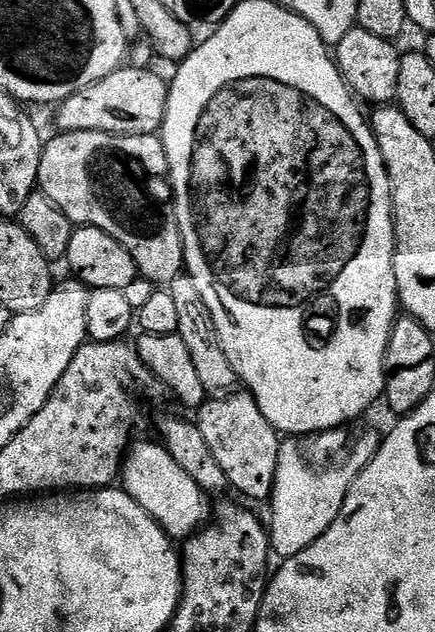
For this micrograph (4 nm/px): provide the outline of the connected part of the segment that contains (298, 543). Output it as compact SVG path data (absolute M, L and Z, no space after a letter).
M370 430L362 434L358 439L353 439L344 461L341 463L342 470L330 470L334 468L319 468L313 465L306 457L303 447L297 446L297 441L286 440L282 442L280 456L276 464L276 480L274 481L274 515L268 518L268 529L270 531L270 549L279 559L285 560L304 552L336 520L340 508L346 499L346 493L350 491L350 484L355 476L361 472L376 456L380 445L380 434Z

